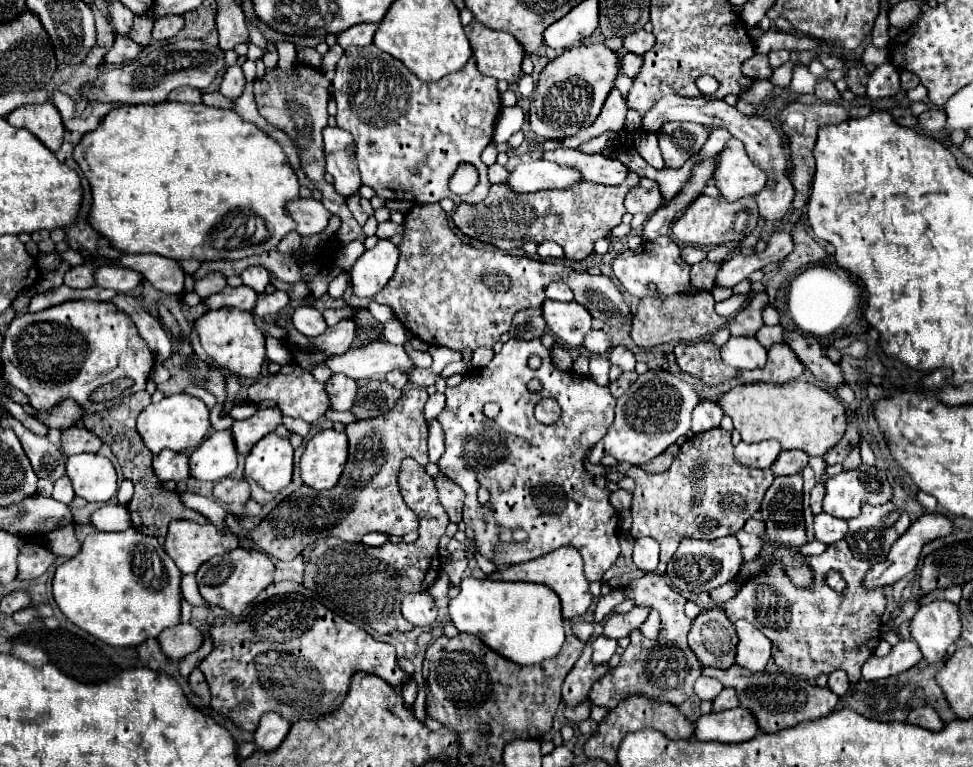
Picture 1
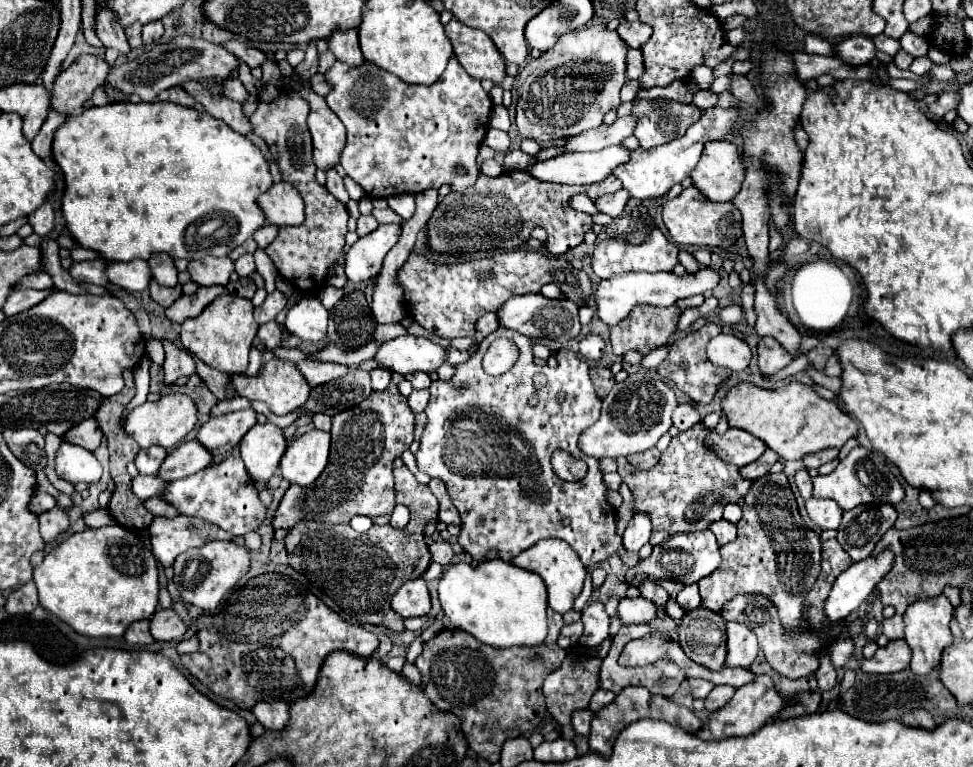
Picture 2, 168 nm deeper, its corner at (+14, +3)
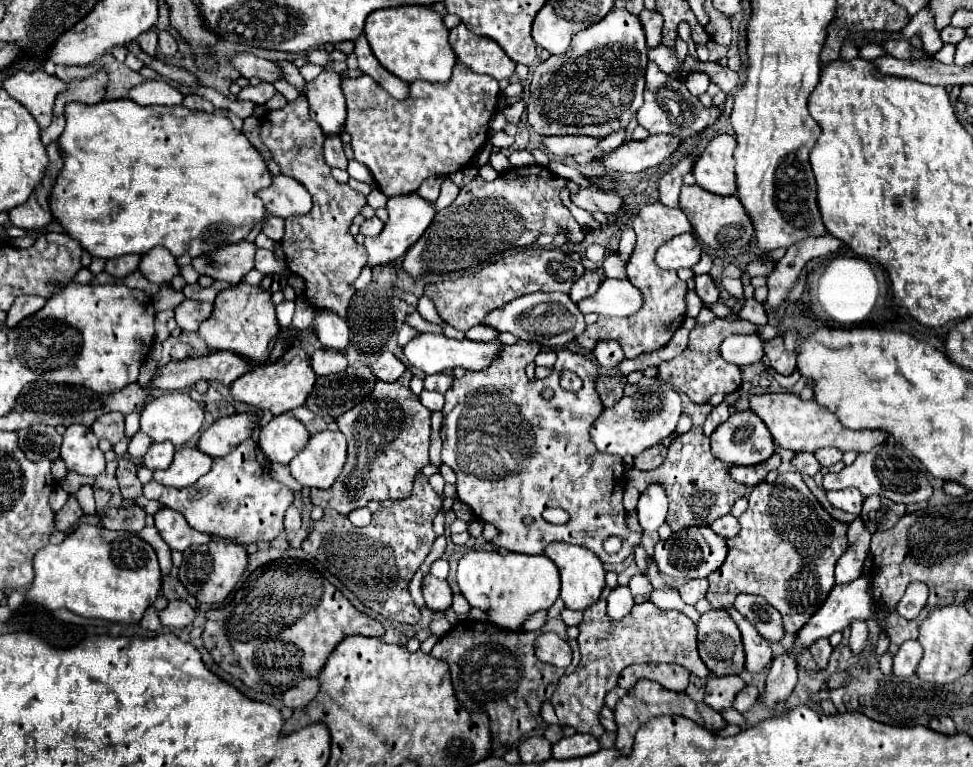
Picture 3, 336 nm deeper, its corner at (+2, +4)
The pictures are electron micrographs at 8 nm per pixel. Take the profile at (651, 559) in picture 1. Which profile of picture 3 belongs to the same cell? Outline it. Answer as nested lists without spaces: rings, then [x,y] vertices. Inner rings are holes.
[[[650,483],[650,487],[640,495],[636,511],[644,531],[656,531],[664,523],[668,511],[668,497],[664,487],[660,483]]]

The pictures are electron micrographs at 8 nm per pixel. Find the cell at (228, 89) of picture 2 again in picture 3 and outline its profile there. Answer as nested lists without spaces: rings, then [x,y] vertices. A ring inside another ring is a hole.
[[[260,83],[258,87],[244,87],[240,93],[238,93],[238,99],[250,99],[258,105],[264,105],[268,99],[272,99],[276,95],[276,89],[268,83]]]

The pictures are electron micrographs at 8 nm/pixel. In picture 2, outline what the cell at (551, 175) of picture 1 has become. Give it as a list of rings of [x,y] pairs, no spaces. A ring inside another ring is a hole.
[[[614,146],[602,152],[568,152],[546,162],[536,162],[526,172],[540,182],[594,184],[602,182],[612,172],[612,168],[626,160],[628,150]]]

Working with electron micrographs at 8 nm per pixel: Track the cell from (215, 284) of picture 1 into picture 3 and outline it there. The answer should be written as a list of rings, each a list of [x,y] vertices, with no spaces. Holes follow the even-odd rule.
[[[242,239],[238,243],[216,249],[208,255],[194,257],[192,267],[200,275],[208,275],[212,279],[236,285],[254,267],[254,253],[256,253],[256,245]]]

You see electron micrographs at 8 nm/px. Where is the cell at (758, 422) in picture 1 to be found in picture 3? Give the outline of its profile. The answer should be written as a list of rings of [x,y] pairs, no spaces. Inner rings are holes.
[[[764,393],[750,397],[750,409],[760,415],[760,419],[770,429],[774,441],[782,449],[790,449],[794,453],[808,451],[814,453],[822,447],[836,447],[840,451],[858,451],[866,453],[872,447],[884,443],[888,439],[886,431],[850,431],[842,427],[834,413],[826,411],[826,407],[818,407],[814,399],[804,401],[792,393]]]

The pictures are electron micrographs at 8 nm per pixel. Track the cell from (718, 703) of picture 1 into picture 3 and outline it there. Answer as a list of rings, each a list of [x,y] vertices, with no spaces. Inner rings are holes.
[[[746,685],[738,695],[736,695],[736,701],[734,701],[734,709],[744,713],[748,709],[752,709],[756,703],[758,703],[760,695],[758,695],[758,689],[752,687],[752,685]]]

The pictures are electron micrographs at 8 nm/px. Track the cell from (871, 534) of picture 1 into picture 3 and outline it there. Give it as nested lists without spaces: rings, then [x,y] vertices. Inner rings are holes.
[[[880,495],[866,497],[862,507],[862,519],[870,531],[886,531],[894,523],[898,523],[902,515],[906,515],[906,505],[892,503],[890,499]]]

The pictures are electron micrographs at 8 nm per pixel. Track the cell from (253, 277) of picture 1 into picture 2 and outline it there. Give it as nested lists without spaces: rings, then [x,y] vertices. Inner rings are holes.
[[[252,254],[240,256],[234,264],[236,264],[236,274],[240,278],[246,278],[250,272],[254,272],[254,258],[252,258]]]

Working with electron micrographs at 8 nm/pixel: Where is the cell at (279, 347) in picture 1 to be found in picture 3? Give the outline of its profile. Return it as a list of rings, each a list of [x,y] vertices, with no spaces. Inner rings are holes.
[[[282,301],[280,305],[276,305],[276,313],[278,313],[278,323],[280,327],[288,327],[294,317],[295,302]]]

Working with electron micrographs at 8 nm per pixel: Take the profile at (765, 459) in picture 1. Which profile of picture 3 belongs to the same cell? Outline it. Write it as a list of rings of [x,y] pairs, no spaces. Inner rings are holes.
[[[736,411],[710,435],[712,455],[730,465],[758,465],[774,453],[774,441],[762,419],[754,411]]]

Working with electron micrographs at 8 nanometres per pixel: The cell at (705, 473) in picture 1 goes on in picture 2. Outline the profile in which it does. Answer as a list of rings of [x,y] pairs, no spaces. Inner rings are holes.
[[[704,424],[680,432],[662,452],[660,462],[648,472],[638,470],[625,457],[616,458],[617,471],[634,496],[634,512],[644,512],[652,520],[652,546],[658,546],[678,532],[706,530],[722,518],[724,504],[738,504],[746,496],[752,480],[742,478],[738,466],[726,464],[714,452],[708,452],[710,448],[704,446],[708,434],[710,430],[704,428]]]

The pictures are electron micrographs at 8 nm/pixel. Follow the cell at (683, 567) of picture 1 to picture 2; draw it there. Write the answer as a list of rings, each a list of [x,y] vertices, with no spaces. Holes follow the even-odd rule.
[[[712,530],[702,532],[688,532],[688,534],[674,534],[662,544],[654,546],[652,556],[642,560],[636,566],[636,572],[642,572],[646,578],[652,580],[672,580],[680,584],[694,584],[704,576],[710,576],[720,566],[720,546]]]

